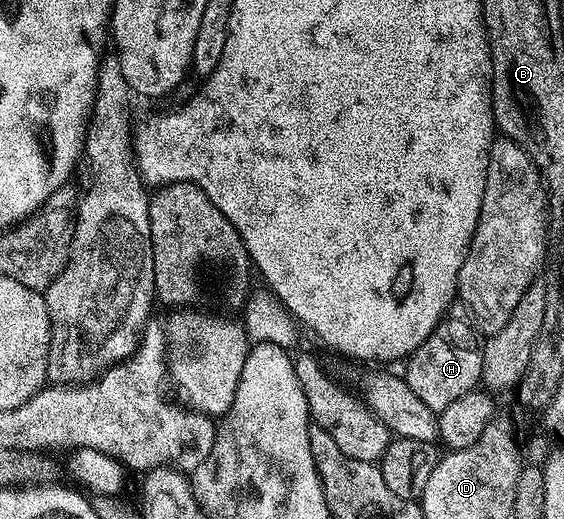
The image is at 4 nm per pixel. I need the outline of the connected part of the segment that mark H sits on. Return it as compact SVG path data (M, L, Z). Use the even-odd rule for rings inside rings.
M443 318L433 333L405 360L404 378L408 389L434 412L448 409L452 401L464 397L482 382L482 352L475 328L462 319Z

